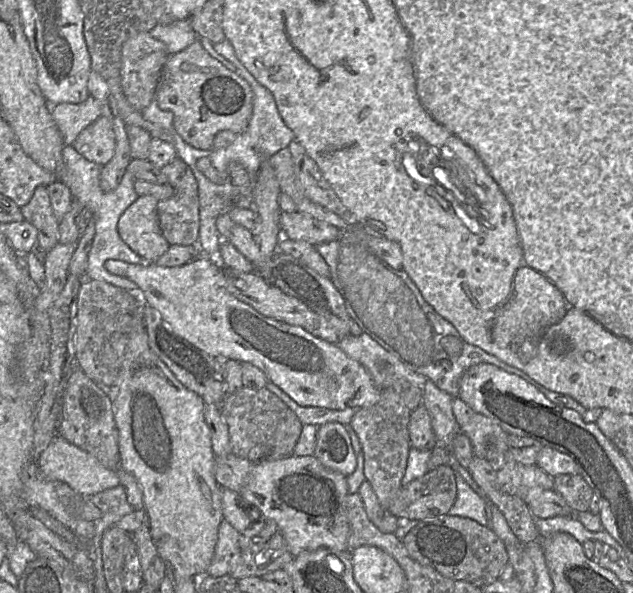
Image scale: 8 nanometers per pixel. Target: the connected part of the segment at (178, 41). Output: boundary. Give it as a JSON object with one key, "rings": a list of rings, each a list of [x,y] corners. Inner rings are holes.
{"rings":[[[188,20],[157,24],[149,33],[166,45],[169,55],[184,50],[198,39]]]}

